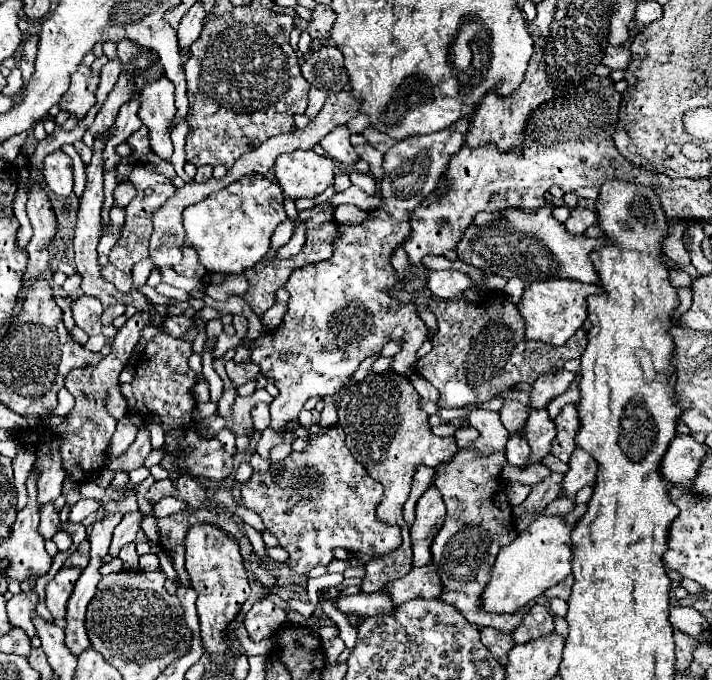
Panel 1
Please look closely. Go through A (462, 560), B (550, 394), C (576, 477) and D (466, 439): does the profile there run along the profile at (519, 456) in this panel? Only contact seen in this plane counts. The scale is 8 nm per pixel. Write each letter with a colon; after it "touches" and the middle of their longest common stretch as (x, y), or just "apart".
A: touches (505, 456)
B: apart
C: apart
D: apart

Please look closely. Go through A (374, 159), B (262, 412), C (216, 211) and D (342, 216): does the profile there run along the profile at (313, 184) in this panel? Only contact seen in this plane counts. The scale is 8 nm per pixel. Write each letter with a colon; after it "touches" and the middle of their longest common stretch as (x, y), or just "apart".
A: apart
B: apart
C: touches (282, 190)
D: apart

